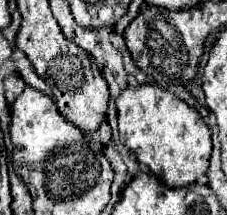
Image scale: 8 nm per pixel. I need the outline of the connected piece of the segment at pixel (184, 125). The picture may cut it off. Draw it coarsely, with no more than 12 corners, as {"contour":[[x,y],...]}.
{"contour":[[155,84],[115,100],[119,138],[161,182],[209,168],[211,130]]}

